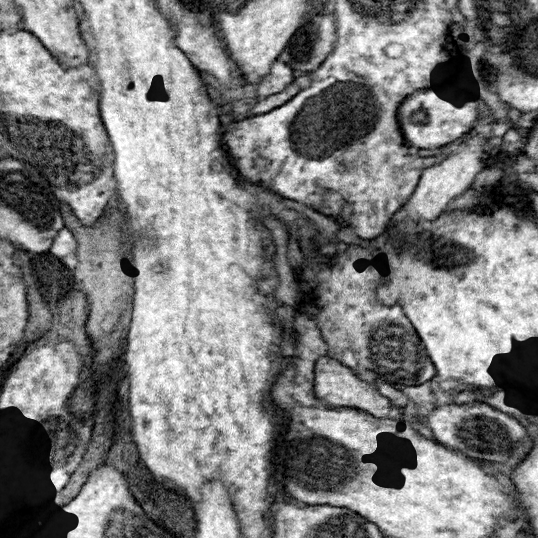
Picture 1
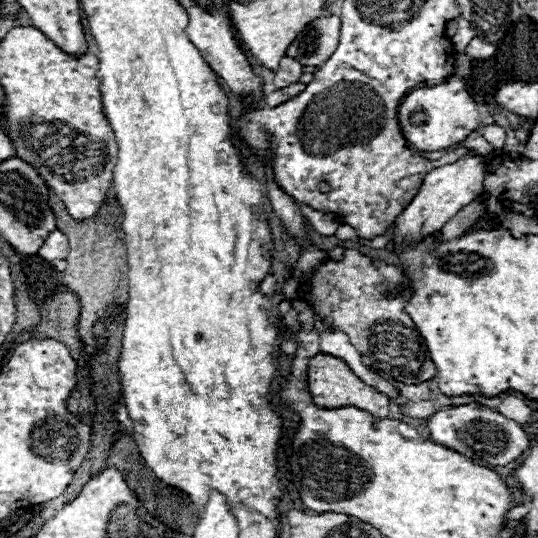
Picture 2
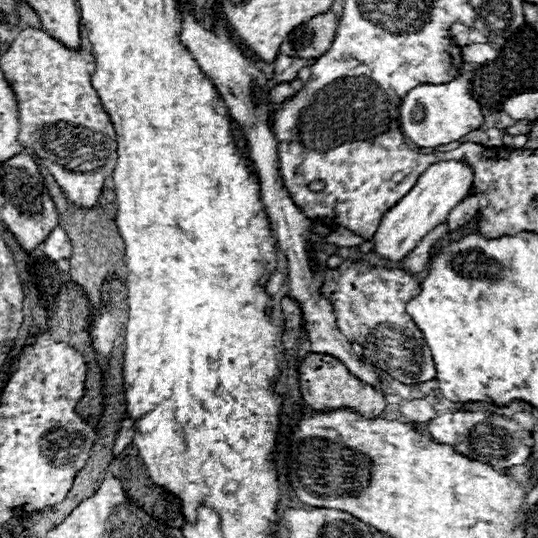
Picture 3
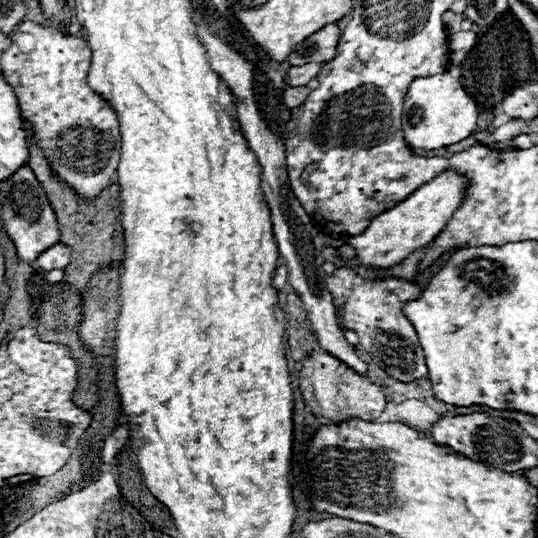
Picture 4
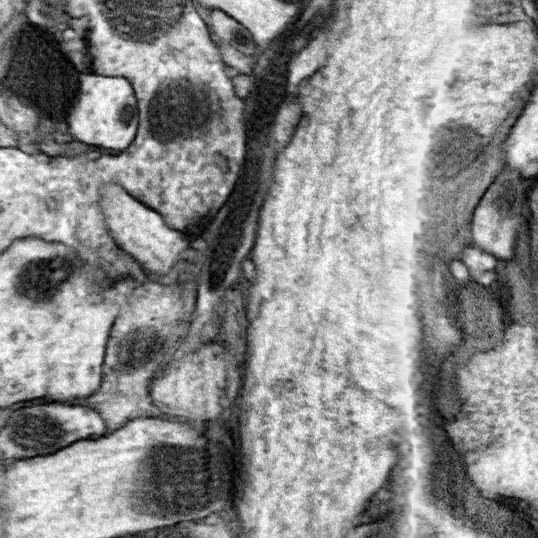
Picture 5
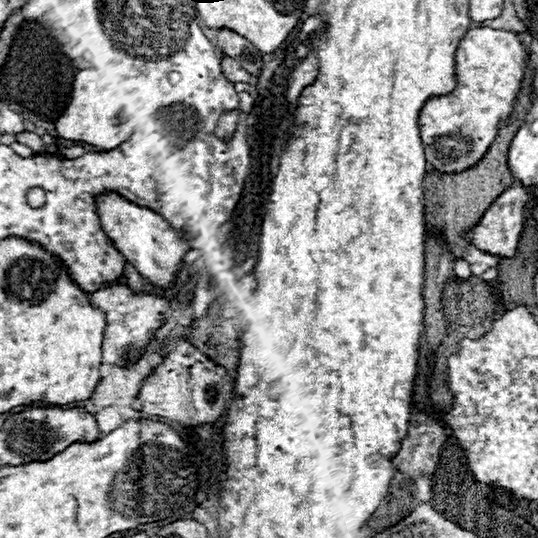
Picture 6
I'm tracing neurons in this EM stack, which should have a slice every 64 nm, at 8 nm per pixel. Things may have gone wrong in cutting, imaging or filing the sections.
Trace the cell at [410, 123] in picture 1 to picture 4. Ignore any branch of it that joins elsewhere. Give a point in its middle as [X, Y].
[436, 112]

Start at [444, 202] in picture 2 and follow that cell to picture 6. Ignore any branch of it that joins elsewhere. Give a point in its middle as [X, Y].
[157, 252]

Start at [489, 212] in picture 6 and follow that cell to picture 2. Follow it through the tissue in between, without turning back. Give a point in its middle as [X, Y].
[16, 202]

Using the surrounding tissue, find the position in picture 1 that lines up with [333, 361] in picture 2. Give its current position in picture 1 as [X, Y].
[338, 367]

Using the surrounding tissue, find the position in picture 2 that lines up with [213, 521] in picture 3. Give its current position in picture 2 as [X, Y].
[224, 529]

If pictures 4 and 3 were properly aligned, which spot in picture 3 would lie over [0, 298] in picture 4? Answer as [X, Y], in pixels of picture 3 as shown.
[13, 291]

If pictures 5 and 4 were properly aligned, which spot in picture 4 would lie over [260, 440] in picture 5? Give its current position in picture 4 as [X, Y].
[278, 448]

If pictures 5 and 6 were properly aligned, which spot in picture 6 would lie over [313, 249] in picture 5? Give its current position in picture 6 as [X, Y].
[317, 262]

